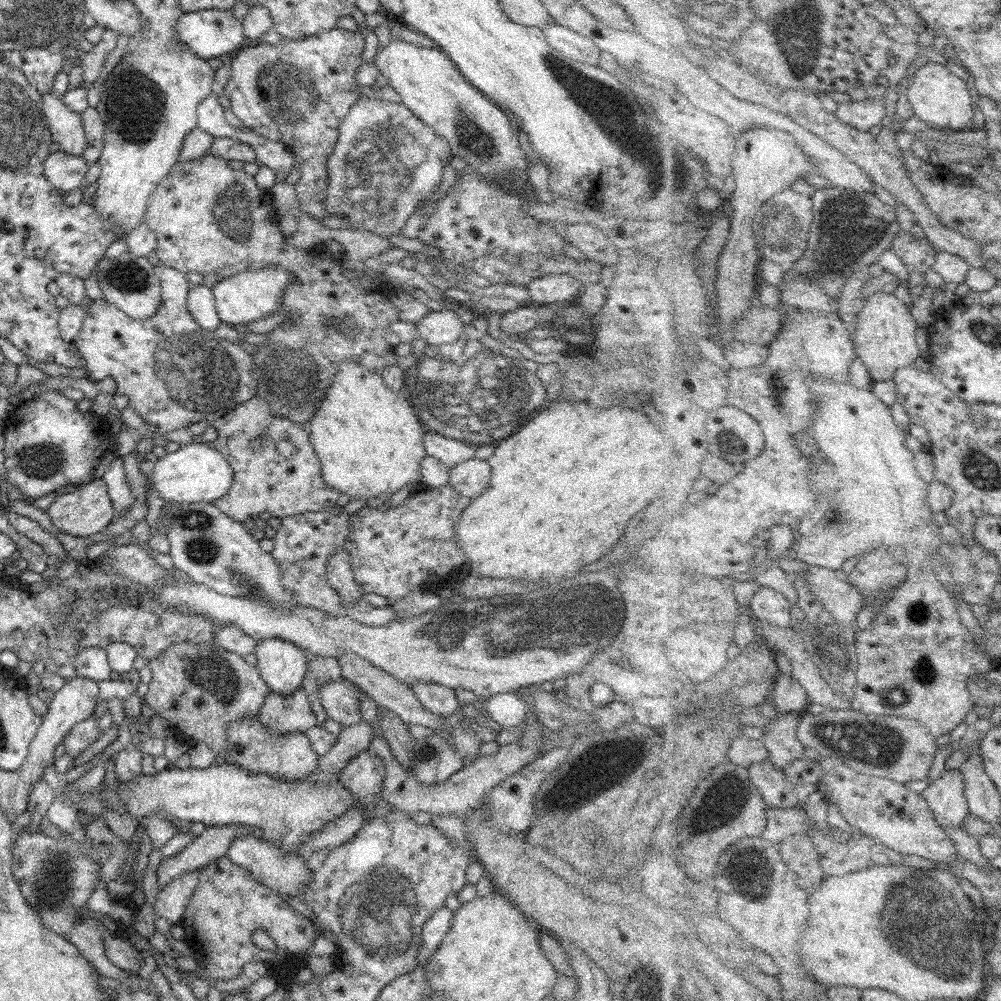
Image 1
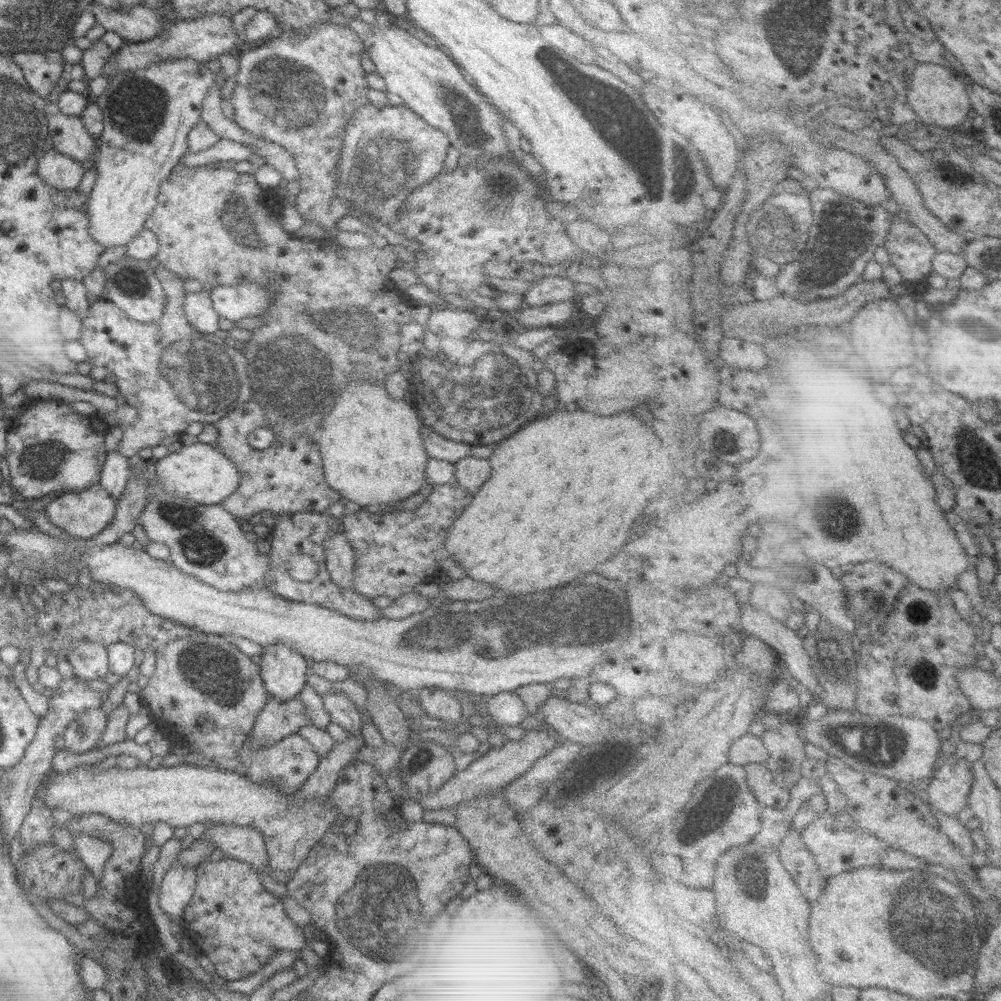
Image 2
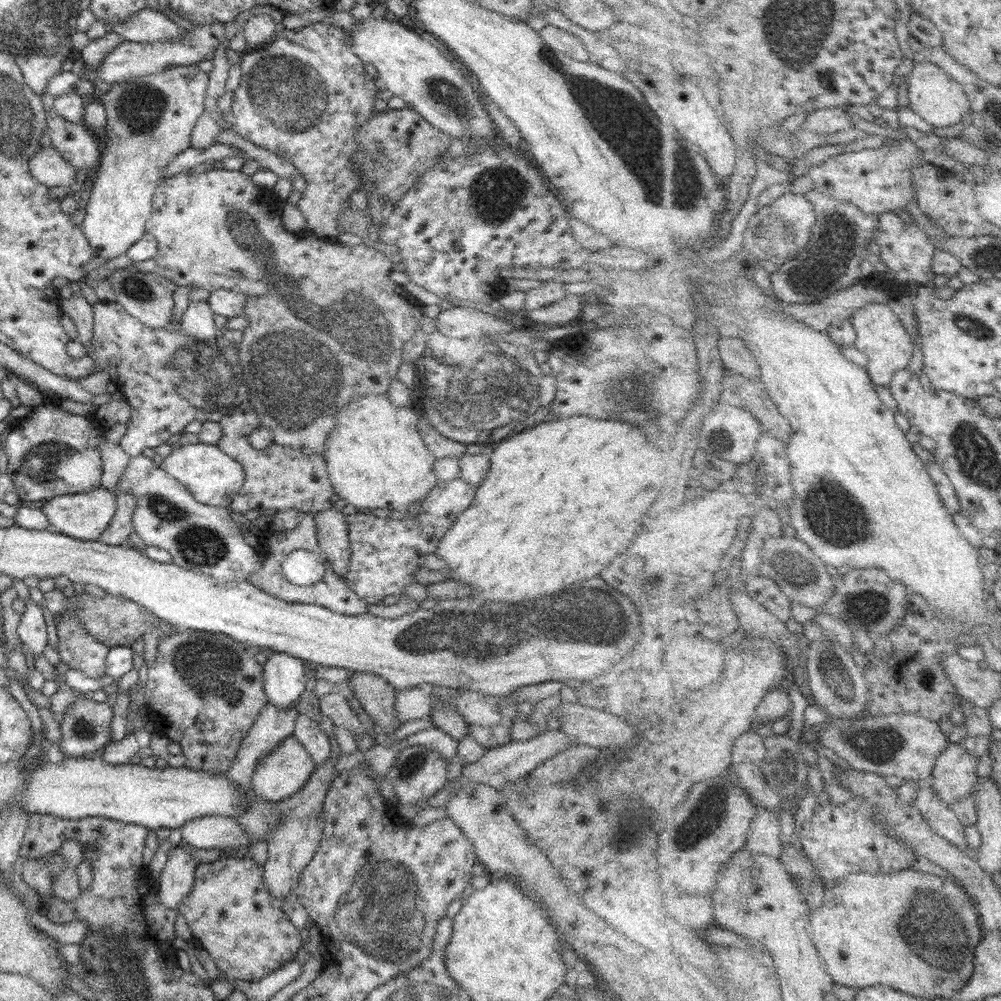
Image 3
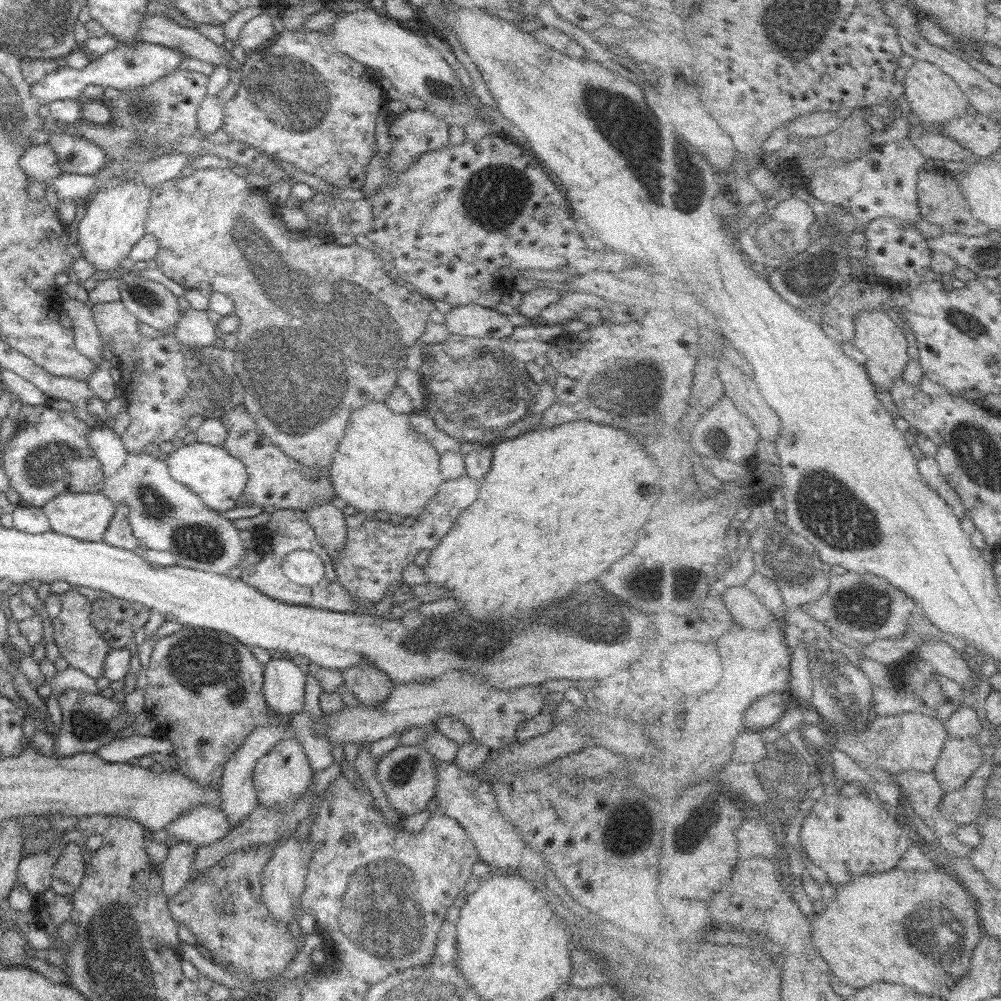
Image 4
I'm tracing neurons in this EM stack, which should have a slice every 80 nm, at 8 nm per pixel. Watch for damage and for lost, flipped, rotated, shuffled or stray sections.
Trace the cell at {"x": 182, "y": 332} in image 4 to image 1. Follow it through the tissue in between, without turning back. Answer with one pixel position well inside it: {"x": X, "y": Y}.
{"x": 201, "y": 306}

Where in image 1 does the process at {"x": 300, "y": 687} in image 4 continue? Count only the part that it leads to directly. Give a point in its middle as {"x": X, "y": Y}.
{"x": 282, "y": 665}

